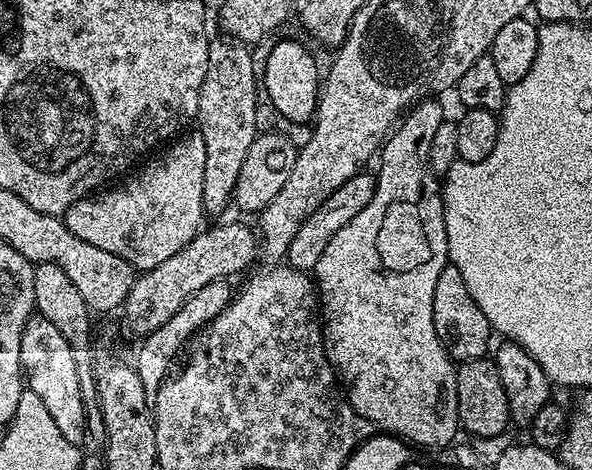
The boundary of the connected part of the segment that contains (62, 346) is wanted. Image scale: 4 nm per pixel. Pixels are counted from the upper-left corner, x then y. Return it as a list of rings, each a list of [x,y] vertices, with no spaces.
[[[34,313],[23,328],[21,341],[21,369],[27,390],[32,397],[51,412],[55,428],[63,432],[72,446],[80,447],[85,438],[85,409],[87,403],[81,396],[79,376],[75,373],[75,360],[71,357],[71,344],[63,340],[63,332],[51,324],[43,315]]]

